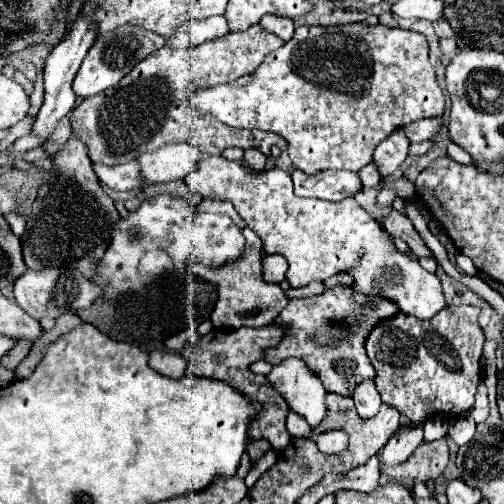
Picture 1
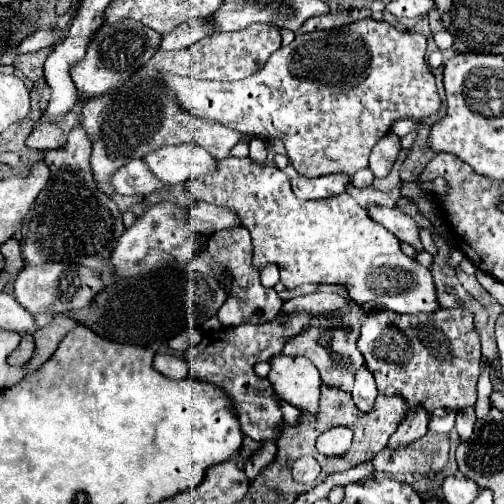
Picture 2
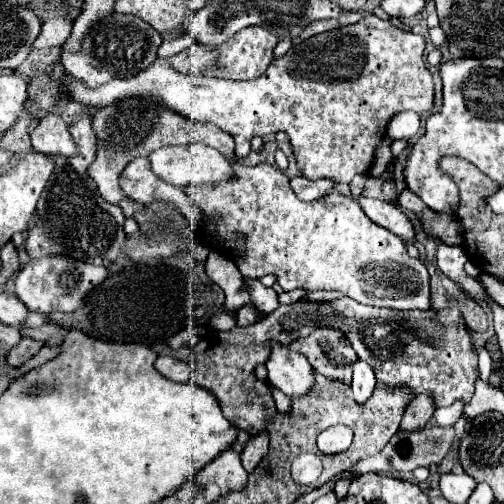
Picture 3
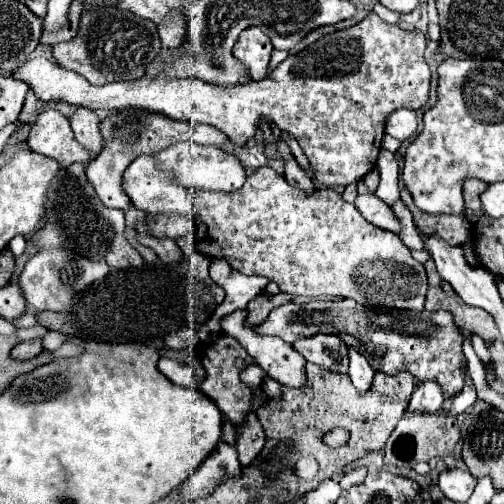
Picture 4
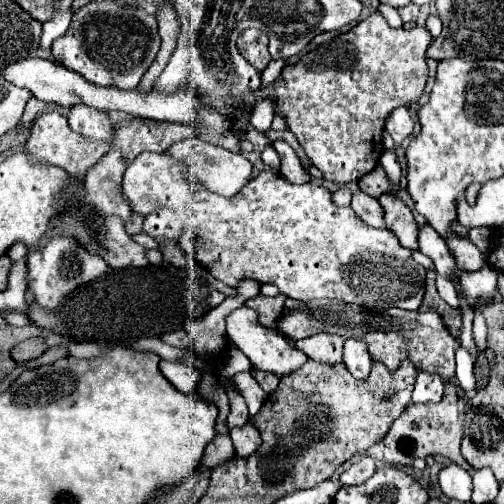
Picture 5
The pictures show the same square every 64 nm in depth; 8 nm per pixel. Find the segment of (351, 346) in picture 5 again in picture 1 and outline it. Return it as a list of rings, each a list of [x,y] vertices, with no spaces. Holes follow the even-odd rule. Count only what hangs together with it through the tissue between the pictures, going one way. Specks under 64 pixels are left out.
[[[362,380],[362,382],[356,386],[356,390],[352,392],[352,398],[354,398],[356,410],[358,410],[358,414],[360,414],[362,418],[372,418],[372,416],[376,416],[380,404],[382,404],[374,380]]]

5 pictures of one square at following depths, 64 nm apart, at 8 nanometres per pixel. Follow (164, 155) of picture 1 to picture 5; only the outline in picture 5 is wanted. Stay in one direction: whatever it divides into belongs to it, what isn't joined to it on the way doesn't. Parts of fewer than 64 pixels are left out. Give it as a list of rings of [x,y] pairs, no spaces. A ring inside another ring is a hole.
[[[182,138],[168,148],[168,154],[186,162],[186,166],[188,166],[186,176],[188,176],[190,182],[202,182],[210,192],[226,196],[226,198],[236,196],[252,178],[252,168],[254,166],[252,166],[250,160],[246,160],[242,154],[230,152],[222,146],[204,142],[200,138]]]

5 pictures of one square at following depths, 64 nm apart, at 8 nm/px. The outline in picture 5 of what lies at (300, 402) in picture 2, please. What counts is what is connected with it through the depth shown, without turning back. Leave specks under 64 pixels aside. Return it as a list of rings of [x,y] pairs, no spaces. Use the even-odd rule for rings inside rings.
[[[238,308],[232,314],[228,314],[226,316],[226,334],[250,358],[254,368],[274,372],[280,378],[294,372],[296,368],[300,368],[308,360],[308,356],[304,352],[296,350],[294,346],[290,346],[278,330],[262,326],[258,320],[258,312],[252,308]]]

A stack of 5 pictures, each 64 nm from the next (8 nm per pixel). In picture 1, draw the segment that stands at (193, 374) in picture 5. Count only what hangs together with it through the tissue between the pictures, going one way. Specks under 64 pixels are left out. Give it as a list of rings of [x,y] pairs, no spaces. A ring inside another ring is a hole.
[[[160,350],[150,352],[150,366],[156,372],[166,374],[170,378],[180,378],[188,370],[186,360],[180,354],[168,354],[168,352],[160,352]]]

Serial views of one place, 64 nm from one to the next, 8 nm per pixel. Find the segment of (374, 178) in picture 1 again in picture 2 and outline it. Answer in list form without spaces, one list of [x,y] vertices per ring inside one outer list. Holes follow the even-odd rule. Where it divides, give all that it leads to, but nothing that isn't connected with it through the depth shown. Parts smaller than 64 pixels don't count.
[[[364,168],[364,170],[360,170],[354,178],[352,178],[352,186],[354,188],[366,188],[366,186],[370,186],[372,184],[372,172],[370,172],[370,168]]]

